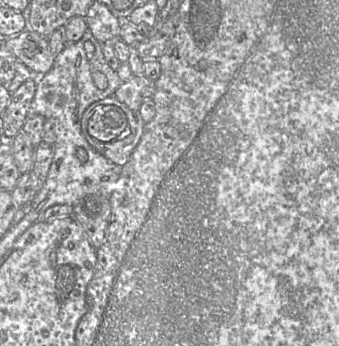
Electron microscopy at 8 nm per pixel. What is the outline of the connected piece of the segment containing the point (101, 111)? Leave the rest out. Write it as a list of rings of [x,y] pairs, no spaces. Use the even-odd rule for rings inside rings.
[[[109,96],[87,108],[81,119],[81,131],[97,152],[113,163],[123,166],[138,145],[143,134],[144,124],[136,112],[114,96]]]

